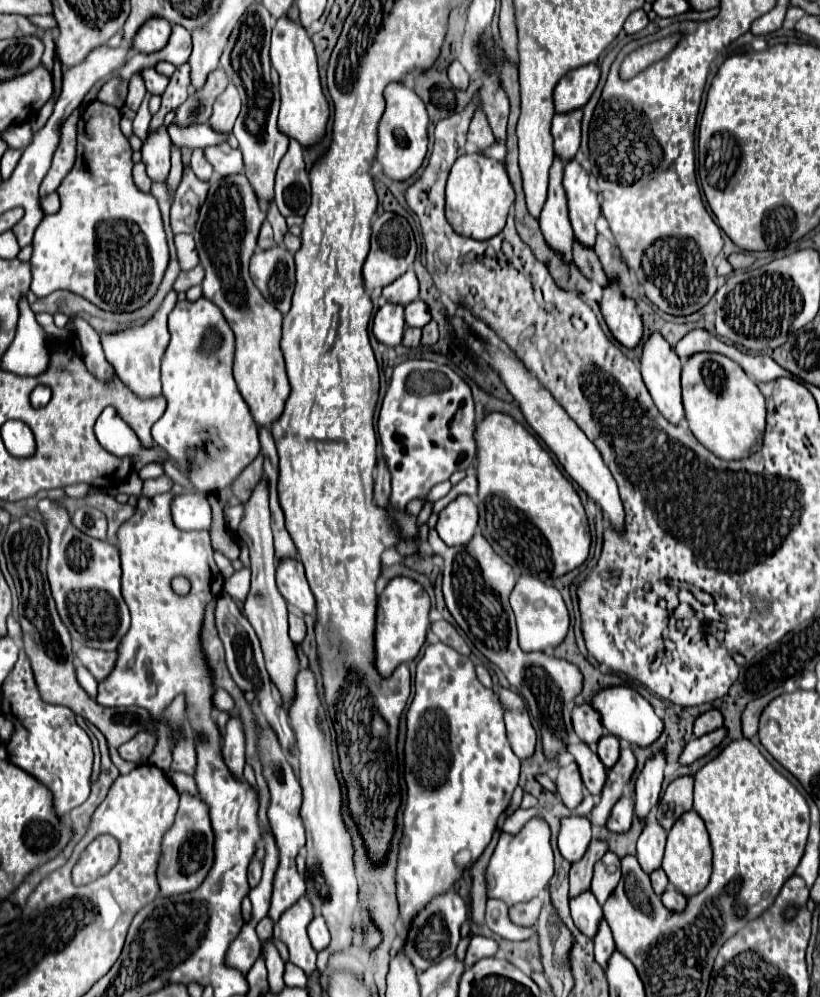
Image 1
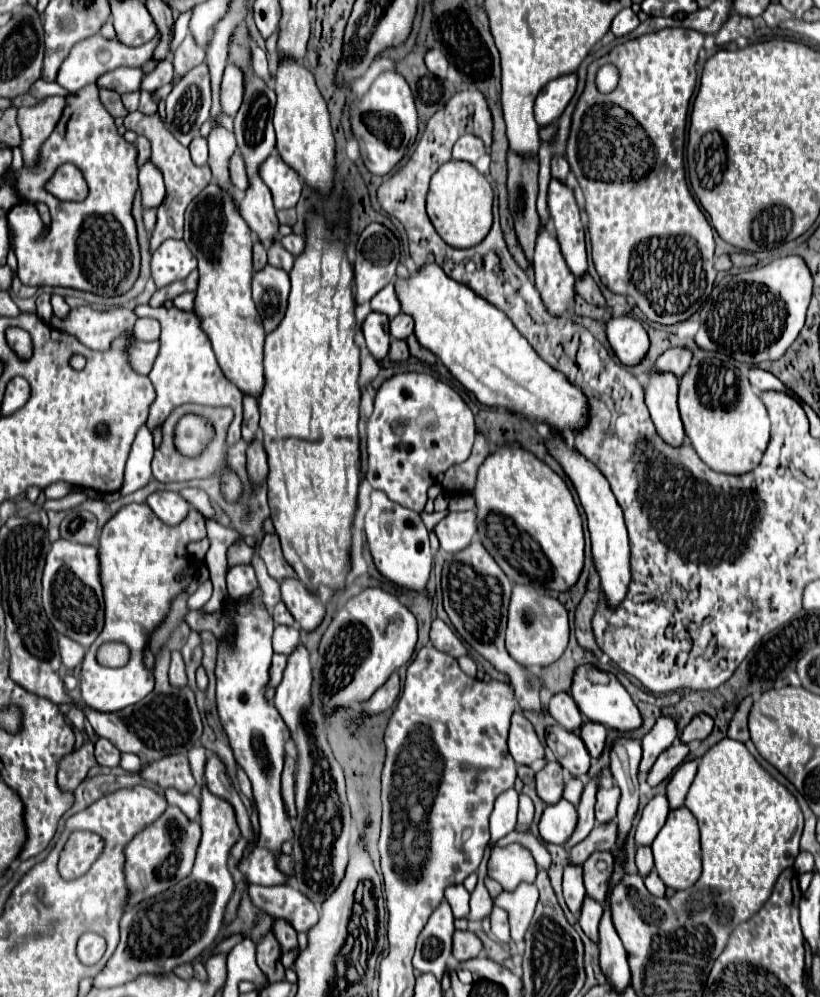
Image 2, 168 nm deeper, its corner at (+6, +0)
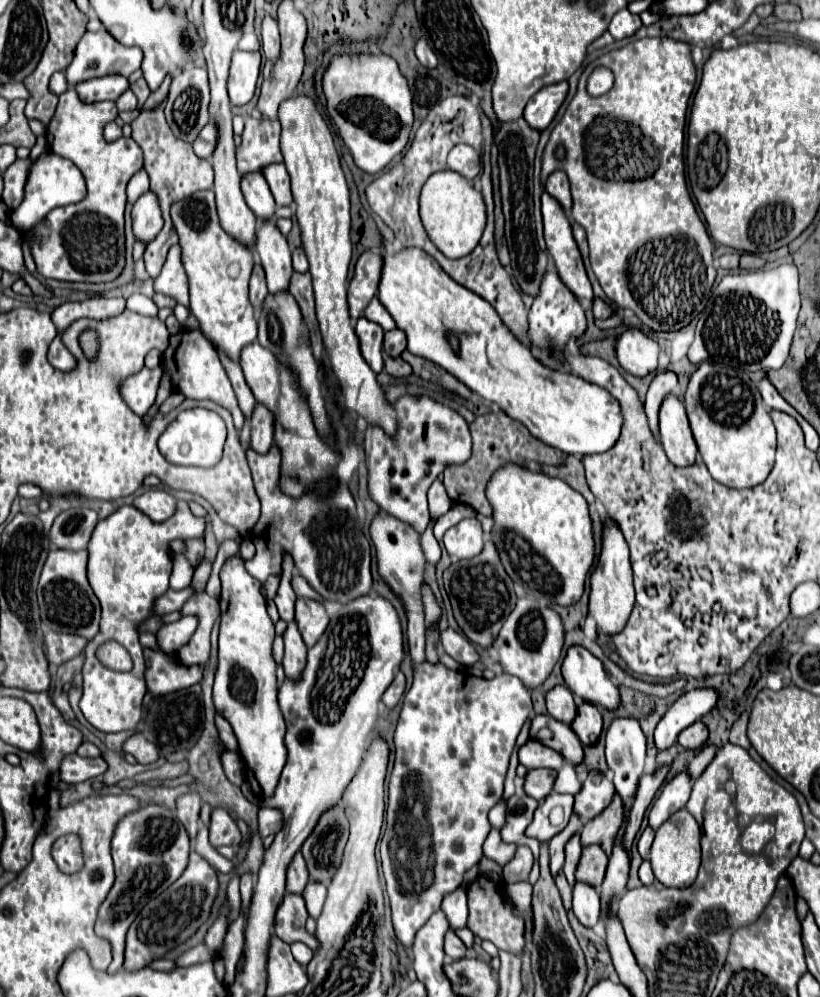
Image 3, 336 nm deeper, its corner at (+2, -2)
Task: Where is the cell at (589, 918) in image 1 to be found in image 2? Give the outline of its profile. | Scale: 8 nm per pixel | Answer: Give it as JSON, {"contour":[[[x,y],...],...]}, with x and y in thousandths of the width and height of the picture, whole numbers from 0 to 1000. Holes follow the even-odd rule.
{"contour":[[[691,867],[687,875],[687,899],[694,909],[694,913],[704,919],[709,915],[709,905],[713,901],[713,889],[711,889],[711,873],[709,869]]]}

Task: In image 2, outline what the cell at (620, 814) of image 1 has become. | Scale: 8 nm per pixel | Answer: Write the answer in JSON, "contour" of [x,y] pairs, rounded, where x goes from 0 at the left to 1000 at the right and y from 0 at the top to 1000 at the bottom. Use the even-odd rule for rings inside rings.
{"contour":[[[730,786],[730,790],[728,790],[728,806],[726,806],[726,822],[730,826],[750,822],[752,806],[755,806],[755,790],[752,788],[735,790]]]}

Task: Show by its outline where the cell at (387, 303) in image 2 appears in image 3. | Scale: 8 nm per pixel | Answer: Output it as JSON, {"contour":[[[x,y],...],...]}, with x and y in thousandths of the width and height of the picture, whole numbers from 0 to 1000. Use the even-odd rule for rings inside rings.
{"contour":[[[455,299],[450,303],[450,307],[443,313],[448,317],[448,321],[455,321],[460,325],[467,327],[467,331],[479,331],[482,329],[482,321],[477,319],[477,315],[472,313],[472,309],[462,303],[462,299]]]}

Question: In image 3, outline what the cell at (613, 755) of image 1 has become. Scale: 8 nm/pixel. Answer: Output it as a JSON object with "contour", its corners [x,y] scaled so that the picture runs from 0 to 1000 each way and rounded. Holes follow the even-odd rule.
{"contour":[[[706,706],[704,720],[699,722],[696,730],[713,748],[723,748],[733,738],[735,720],[733,720],[730,712],[723,710],[721,706]]]}

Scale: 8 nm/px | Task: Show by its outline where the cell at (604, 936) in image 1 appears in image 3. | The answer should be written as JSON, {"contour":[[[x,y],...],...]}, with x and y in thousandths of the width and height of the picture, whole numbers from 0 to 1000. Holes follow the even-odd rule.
{"contour":[[[704,885],[699,891],[699,915],[711,929],[723,931],[733,919],[730,895],[718,887]]]}

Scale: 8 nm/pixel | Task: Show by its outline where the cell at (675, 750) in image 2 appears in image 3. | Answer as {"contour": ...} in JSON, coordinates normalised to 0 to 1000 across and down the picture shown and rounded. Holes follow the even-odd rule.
{"contour":[[[809,766],[804,770],[799,770],[794,776],[787,776],[779,784],[779,792],[777,792],[777,802],[772,806],[772,814],[770,814],[770,822],[767,822],[767,835],[762,837],[762,851],[770,851],[770,845],[782,828],[784,816],[789,812],[789,808],[794,806],[799,794],[804,792],[804,788],[811,784],[813,776],[818,772],[818,766]]]}

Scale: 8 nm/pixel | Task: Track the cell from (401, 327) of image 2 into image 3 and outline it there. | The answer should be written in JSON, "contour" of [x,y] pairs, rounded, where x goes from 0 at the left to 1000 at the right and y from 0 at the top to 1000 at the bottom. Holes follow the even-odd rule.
{"contour":[[[479,329],[474,333],[470,333],[470,341],[467,341],[467,351],[474,357],[489,357],[489,353],[496,349],[496,335],[487,329]]]}

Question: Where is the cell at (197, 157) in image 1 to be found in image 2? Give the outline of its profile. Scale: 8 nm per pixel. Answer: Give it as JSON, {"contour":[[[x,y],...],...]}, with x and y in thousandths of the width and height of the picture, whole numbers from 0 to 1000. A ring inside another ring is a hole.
{"contour":[[[240,136],[240,138],[233,142],[230,150],[233,150],[233,158],[235,158],[235,162],[238,162],[240,166],[248,166],[248,164],[252,162],[252,140],[250,140],[248,136]]]}

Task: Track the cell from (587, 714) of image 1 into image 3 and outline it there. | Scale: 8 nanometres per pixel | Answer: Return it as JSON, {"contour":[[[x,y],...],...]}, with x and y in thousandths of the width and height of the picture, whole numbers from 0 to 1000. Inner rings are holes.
{"contour":[[[677,688],[667,694],[667,712],[677,722],[687,726],[699,724],[699,720],[704,718],[704,706],[691,688]]]}

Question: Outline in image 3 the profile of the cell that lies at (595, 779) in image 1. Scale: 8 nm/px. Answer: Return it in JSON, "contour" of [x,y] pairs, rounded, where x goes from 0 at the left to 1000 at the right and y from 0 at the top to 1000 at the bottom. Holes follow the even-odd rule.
{"contour":[[[670,722],[670,730],[677,734],[677,740],[674,742],[667,742],[665,746],[674,752],[679,752],[691,764],[696,764],[699,768],[706,768],[711,766],[711,746],[709,742],[704,740],[704,736],[696,732],[696,728],[691,726],[684,726],[679,722]]]}

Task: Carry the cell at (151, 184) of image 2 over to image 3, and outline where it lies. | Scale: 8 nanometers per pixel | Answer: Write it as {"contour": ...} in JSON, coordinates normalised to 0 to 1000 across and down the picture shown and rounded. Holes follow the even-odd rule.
{"contour":[[[179,191],[162,207],[162,233],[167,241],[184,243],[194,231],[199,229],[199,217],[196,217],[196,207],[194,199],[189,193]]]}

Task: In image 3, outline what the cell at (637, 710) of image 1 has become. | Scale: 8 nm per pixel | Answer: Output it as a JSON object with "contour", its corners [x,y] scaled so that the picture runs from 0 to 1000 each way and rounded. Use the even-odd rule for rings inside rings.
{"contour":[[[694,650],[684,672],[691,690],[711,704],[735,708],[743,714],[757,708],[752,686],[740,678],[735,664],[718,656],[713,650]]]}

